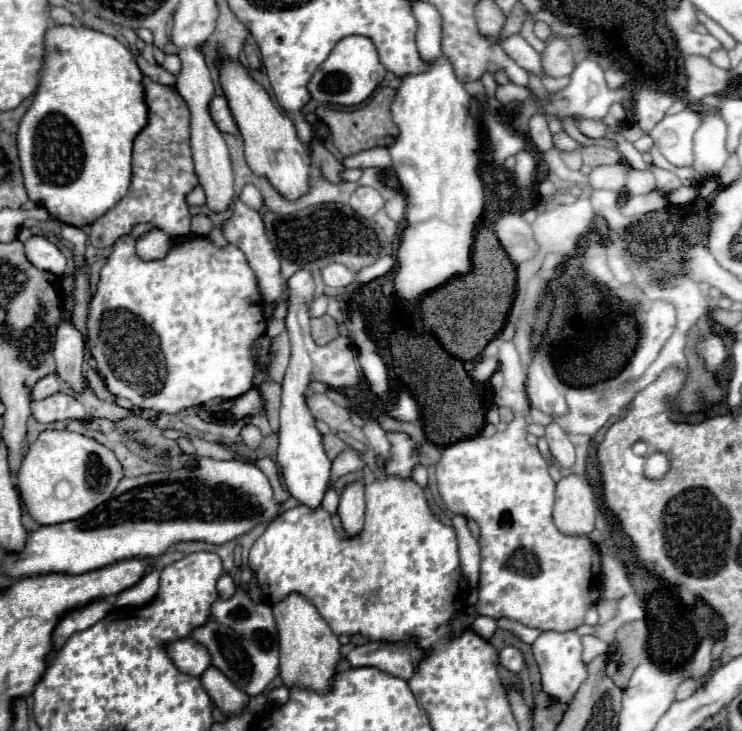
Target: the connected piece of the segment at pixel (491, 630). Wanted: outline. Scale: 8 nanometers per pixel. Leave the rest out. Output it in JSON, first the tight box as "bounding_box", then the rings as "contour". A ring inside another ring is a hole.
{"bounding_box":[473,616,497,640],"contour":[[[479,616],[479,618],[475,618],[475,622],[473,622],[473,632],[475,634],[479,634],[481,638],[485,638],[485,640],[489,640],[493,634],[495,634],[495,630],[497,630],[497,622],[493,620],[493,618],[487,618],[487,616]]]}

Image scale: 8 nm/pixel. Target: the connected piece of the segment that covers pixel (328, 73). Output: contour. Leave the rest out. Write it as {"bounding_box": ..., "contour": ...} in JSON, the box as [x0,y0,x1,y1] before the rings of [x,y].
{"bounding_box":[307,36,385,106],"contour":[[[347,36],[337,42],[329,58],[311,76],[307,90],[311,98],[317,100],[319,104],[355,106],[355,104],[365,102],[373,94],[373,90],[383,82],[383,78],[385,78],[385,68],[379,62],[373,42],[365,36]]]}

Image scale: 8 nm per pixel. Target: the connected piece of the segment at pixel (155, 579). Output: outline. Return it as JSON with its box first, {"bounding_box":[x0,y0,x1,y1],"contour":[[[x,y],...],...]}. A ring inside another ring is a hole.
{"bounding_box":[115,570,159,606],"contour":[[[151,570],[139,584],[135,584],[129,590],[123,590],[115,602],[117,606],[137,606],[137,604],[147,604],[155,598],[155,592],[159,588],[159,570]]]}

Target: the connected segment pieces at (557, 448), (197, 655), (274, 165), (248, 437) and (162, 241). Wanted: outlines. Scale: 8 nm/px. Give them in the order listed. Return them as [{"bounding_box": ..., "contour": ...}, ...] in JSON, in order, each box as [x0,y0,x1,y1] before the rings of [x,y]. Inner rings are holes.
[{"bounding_box":[545,422,575,468],"contour":[[[553,422],[545,428],[545,438],[549,442],[549,448],[551,448],[555,462],[561,468],[571,468],[575,464],[575,446],[571,444],[569,436]]]},{"bounding_box":[169,638,211,678],"contour":[[[193,638],[177,640],[175,644],[171,644],[169,656],[173,658],[175,666],[181,672],[195,676],[195,678],[199,678],[211,666],[209,650],[205,646],[201,646],[199,642],[195,642]]]},{"bounding_box":[221,62,311,202],"contour":[[[221,62],[221,86],[227,100],[231,100],[231,112],[235,112],[235,122],[245,140],[245,160],[249,168],[257,176],[267,178],[285,200],[295,202],[305,196],[309,192],[311,156],[307,146],[297,138],[291,118],[271,102],[263,86],[259,86],[239,62]]]},{"bounding_box":[241,426,263,452],"contour":[[[245,426],[243,432],[241,432],[241,436],[243,436],[243,442],[247,444],[247,448],[253,450],[253,452],[259,448],[259,444],[261,444],[261,440],[263,440],[261,432],[259,432],[257,428],[253,428],[253,426]]]},{"bounding_box":[137,228,173,260],"contour":[[[157,228],[137,240],[137,256],[141,260],[161,260],[171,252],[171,248],[173,240]]]}]

